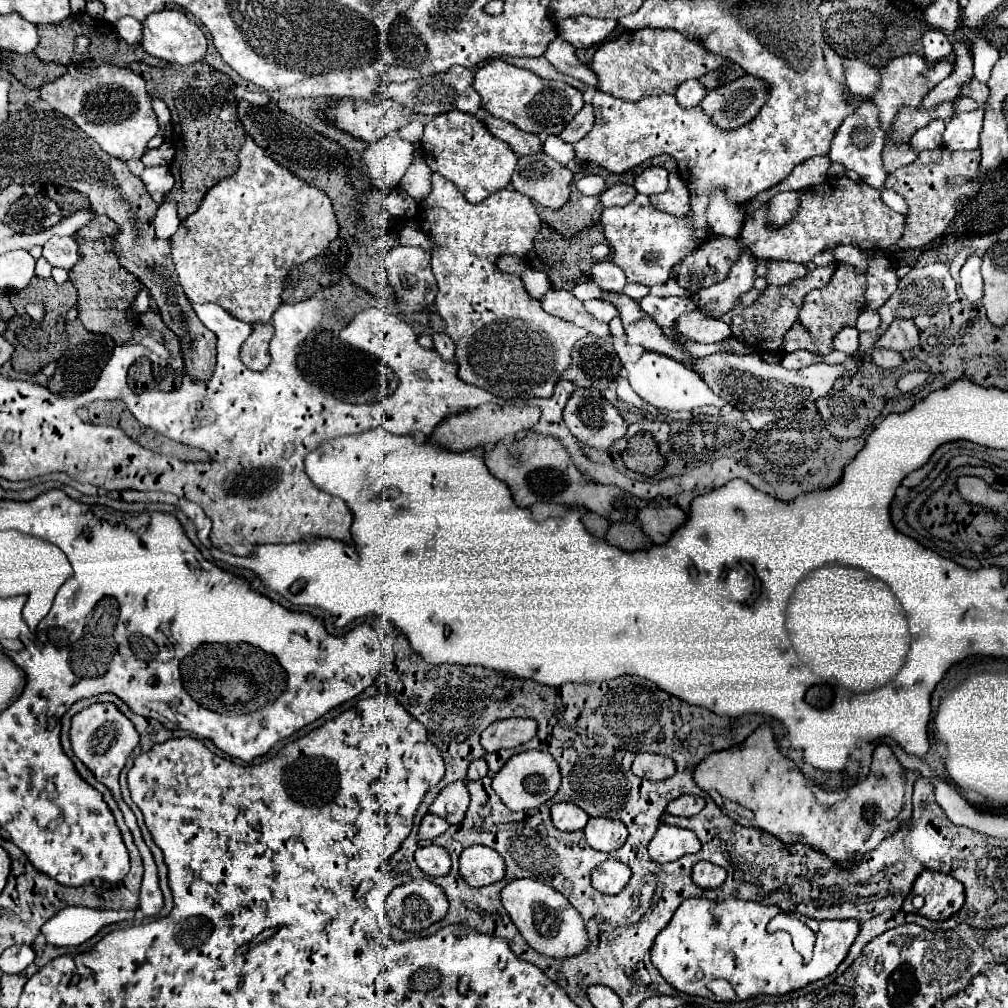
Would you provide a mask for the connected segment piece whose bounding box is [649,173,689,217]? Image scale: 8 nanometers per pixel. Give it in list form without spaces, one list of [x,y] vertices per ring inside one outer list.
[[[677,173],[669,175],[669,189],[665,193],[657,193],[649,197],[653,207],[659,211],[683,217],[689,213],[689,191]]]

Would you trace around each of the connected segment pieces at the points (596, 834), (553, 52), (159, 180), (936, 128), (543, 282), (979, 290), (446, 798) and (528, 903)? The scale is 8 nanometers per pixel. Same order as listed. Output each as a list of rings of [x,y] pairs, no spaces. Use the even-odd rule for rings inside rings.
[[[607,817],[589,819],[585,827],[587,843],[603,853],[613,853],[627,841],[627,827],[621,821],[613,821]]]
[[[555,37],[555,39],[549,43],[549,47],[547,47],[547,51],[545,51],[545,57],[547,57],[547,61],[549,61],[559,73],[571,75],[571,77],[575,77],[575,79],[579,79],[579,81],[583,81],[583,83],[587,83],[587,85],[597,85],[597,79],[595,79],[593,71],[591,71],[585,63],[581,63],[581,61],[577,59],[575,49],[573,49],[571,43],[567,43],[565,39]]]
[[[147,167],[147,169],[143,169],[143,173],[139,177],[145,183],[149,195],[157,203],[161,203],[161,199],[173,189],[173,183],[175,183],[169,167]]]
[[[935,119],[931,121],[929,125],[921,127],[913,137],[911,137],[911,143],[913,143],[913,149],[915,151],[923,151],[923,149],[935,149],[943,143],[943,119]]]
[[[525,269],[523,275],[521,275],[523,283],[525,283],[525,289],[531,297],[540,300],[548,290],[548,278],[542,271],[537,269]]]
[[[971,255],[961,269],[961,289],[971,303],[983,297],[983,277],[981,277],[981,257]]]
[[[455,781],[445,789],[441,789],[441,793],[435,797],[435,803],[429,807],[429,811],[455,825],[463,819],[467,807],[469,807],[467,787],[463,781]]]
[[[519,879],[503,887],[501,899],[511,921],[515,923],[527,945],[533,947],[537,953],[553,959],[565,959],[577,957],[589,949],[589,935],[583,917],[555,889],[533,879]]]

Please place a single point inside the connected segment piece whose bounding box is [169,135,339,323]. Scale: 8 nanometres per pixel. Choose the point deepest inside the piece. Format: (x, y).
(235, 250)

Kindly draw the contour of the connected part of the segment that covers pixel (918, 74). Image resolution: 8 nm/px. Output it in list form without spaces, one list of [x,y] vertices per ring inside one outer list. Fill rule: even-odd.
[[[905,55],[905,57],[897,57],[893,61],[889,61],[887,67],[881,69],[883,81],[879,87],[879,93],[875,97],[871,97],[875,101],[875,105],[879,107],[879,121],[881,121],[881,129],[887,133],[891,129],[893,117],[897,113],[897,109],[901,105],[911,105],[911,107],[919,107],[921,97],[925,95],[925,91],[929,91],[929,87],[935,87],[939,81],[943,81],[945,77],[949,77],[953,71],[953,65],[949,61],[937,61],[935,65],[929,65],[923,57],[919,55]]]

